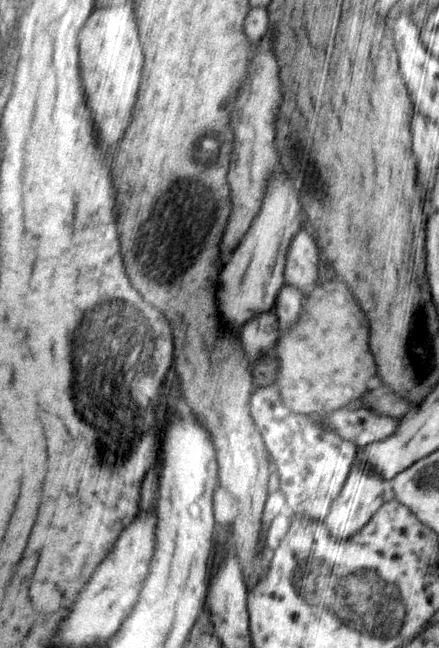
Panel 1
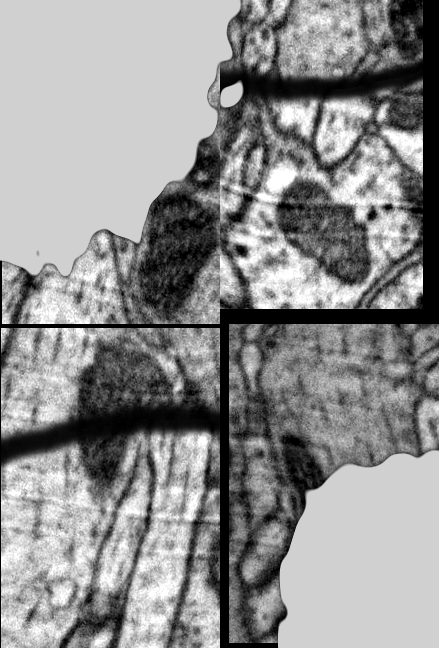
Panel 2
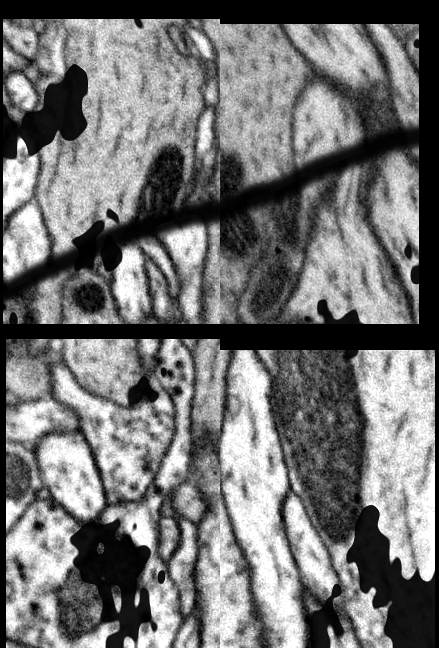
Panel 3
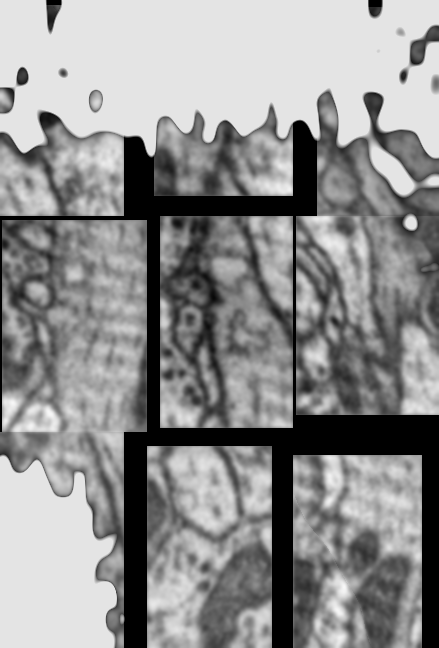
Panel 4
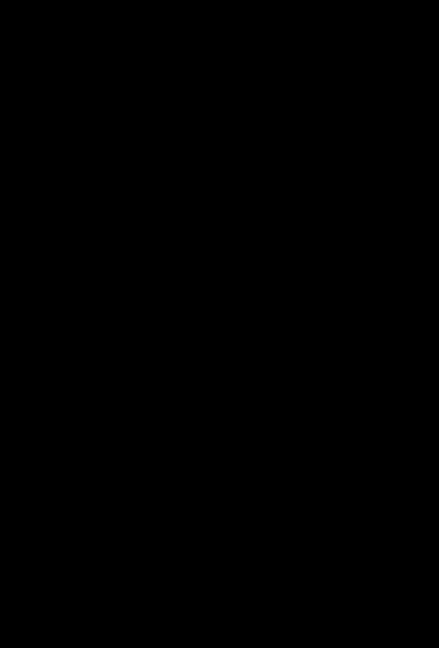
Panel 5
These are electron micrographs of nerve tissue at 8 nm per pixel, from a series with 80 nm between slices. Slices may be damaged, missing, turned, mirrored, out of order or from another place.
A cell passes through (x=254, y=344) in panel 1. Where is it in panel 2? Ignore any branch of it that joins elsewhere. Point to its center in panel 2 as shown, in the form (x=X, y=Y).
(x=253, y=4)

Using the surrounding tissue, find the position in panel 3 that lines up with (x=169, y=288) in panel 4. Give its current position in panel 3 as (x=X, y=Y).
(x=153, y=497)

